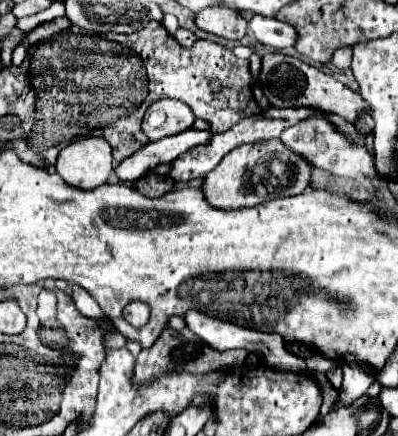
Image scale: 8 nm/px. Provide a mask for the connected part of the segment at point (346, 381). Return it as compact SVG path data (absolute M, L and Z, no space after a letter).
M345 364L343 382L337 388L339 398L331 408L337 408L337 406L347 408L347 404L353 404L357 398L361 398L363 392L375 382L373 376L375 376L375 370L367 364Z

